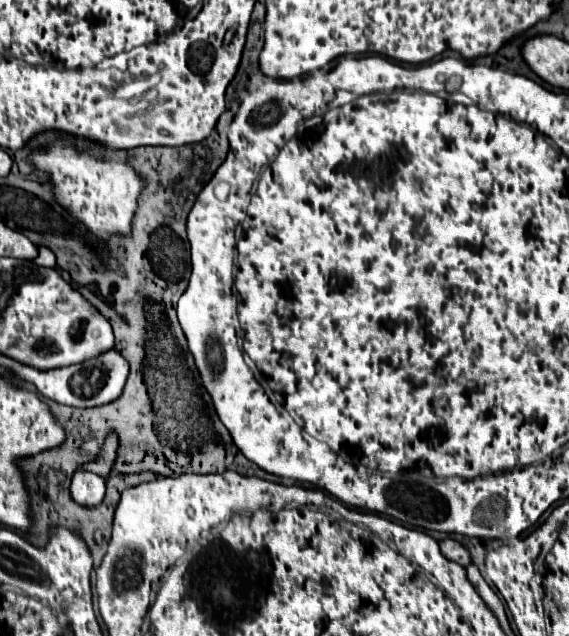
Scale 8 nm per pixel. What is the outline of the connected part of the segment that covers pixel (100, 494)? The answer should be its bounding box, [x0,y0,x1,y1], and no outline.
[70,470,106,506]

